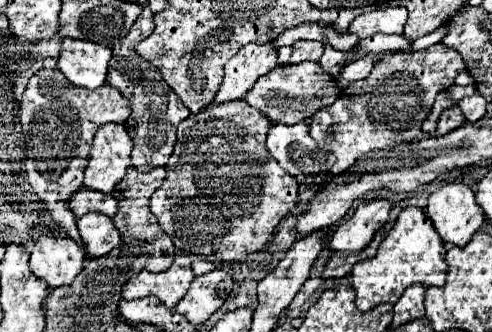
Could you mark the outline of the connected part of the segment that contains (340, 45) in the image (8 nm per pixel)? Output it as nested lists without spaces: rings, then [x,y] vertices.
[[[333,27],[325,29],[325,37],[327,37],[327,43],[329,43],[333,49],[337,49],[337,51],[353,49],[353,47],[359,43],[355,35],[351,35],[351,33],[343,33],[343,35],[341,35],[341,33],[335,33]]]

